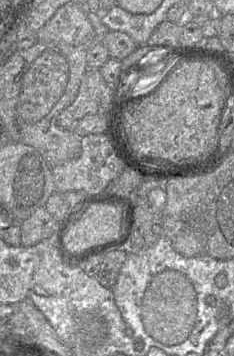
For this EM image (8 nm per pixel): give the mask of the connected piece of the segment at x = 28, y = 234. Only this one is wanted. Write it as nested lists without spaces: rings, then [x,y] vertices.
[[[44,206],[36,209],[27,219],[21,222],[20,243],[22,246],[33,246],[41,240],[48,239],[56,233],[56,221]]]

